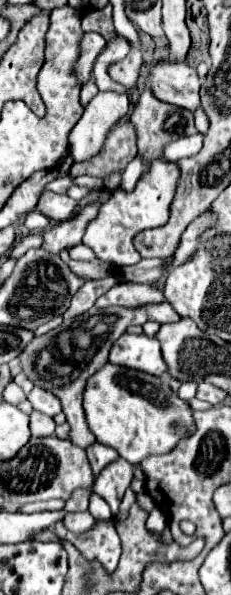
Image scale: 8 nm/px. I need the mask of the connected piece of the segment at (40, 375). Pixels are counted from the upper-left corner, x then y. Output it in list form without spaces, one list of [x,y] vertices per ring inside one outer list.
[[[167,300],[161,304],[143,304],[143,306],[135,306],[135,308],[123,308],[123,306],[113,306],[113,308],[103,308],[103,310],[91,308],[89,312],[85,312],[81,316],[65,320],[53,332],[45,334],[41,338],[33,338],[27,344],[27,348],[23,350],[21,360],[23,360],[23,372],[27,374],[27,378],[33,384],[37,384],[45,390],[51,390],[53,394],[57,394],[61,398],[63,412],[71,426],[69,440],[73,444],[87,448],[95,440],[87,426],[85,410],[83,410],[85,382],[89,380],[89,376],[93,376],[97,370],[101,370],[101,366],[107,364],[109,346],[113,346],[113,342],[121,334],[125,334],[125,330],[129,326],[145,324],[149,320],[155,320],[159,324],[177,322],[179,314],[173,310],[173,306]]]

